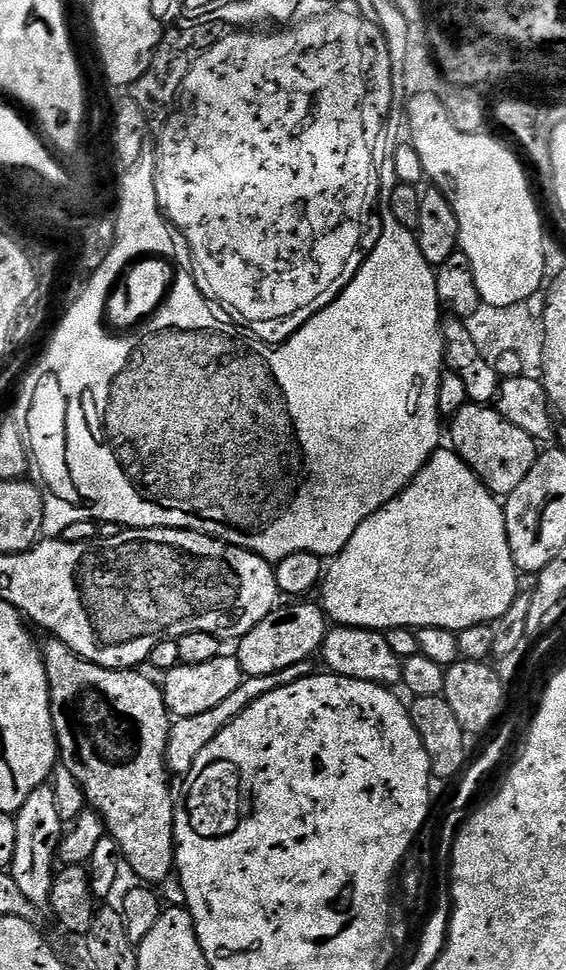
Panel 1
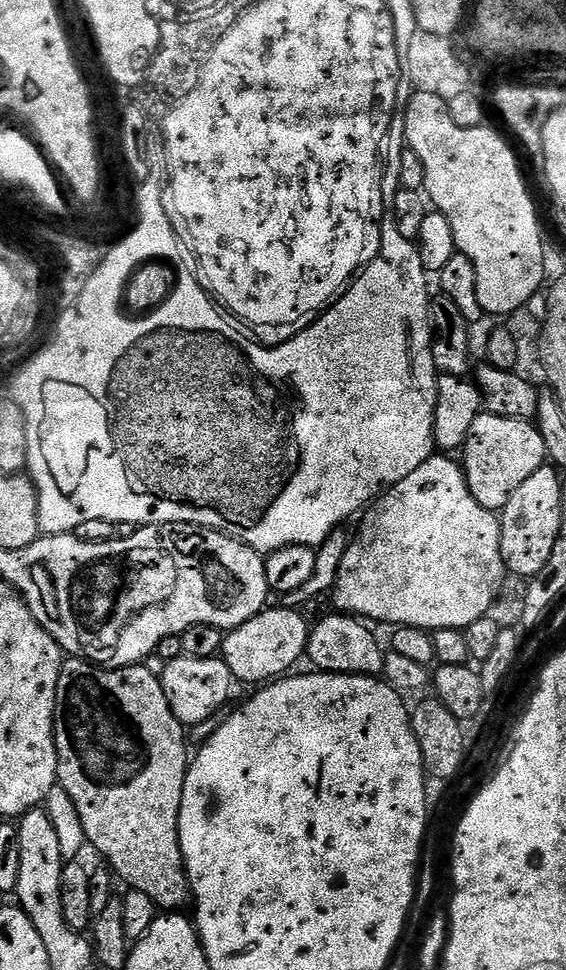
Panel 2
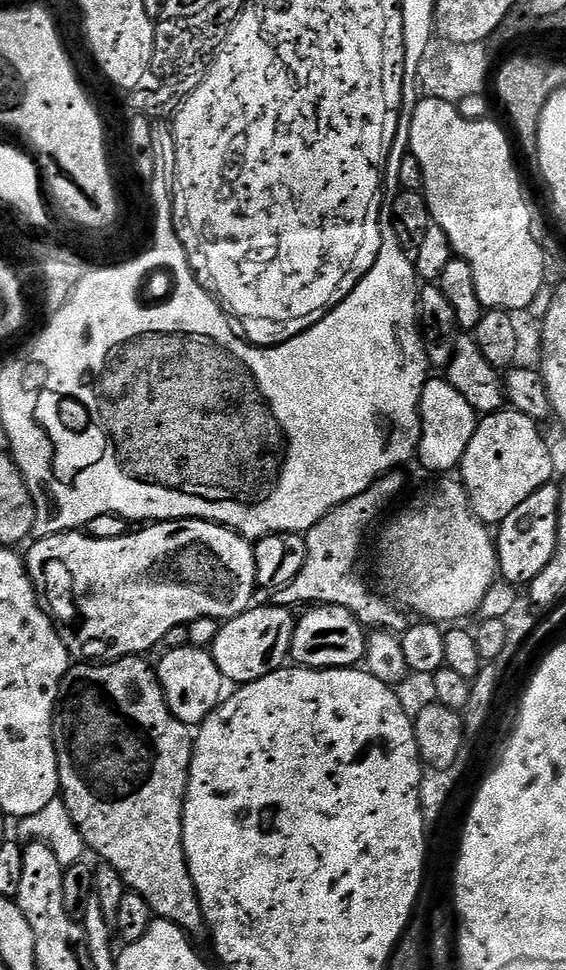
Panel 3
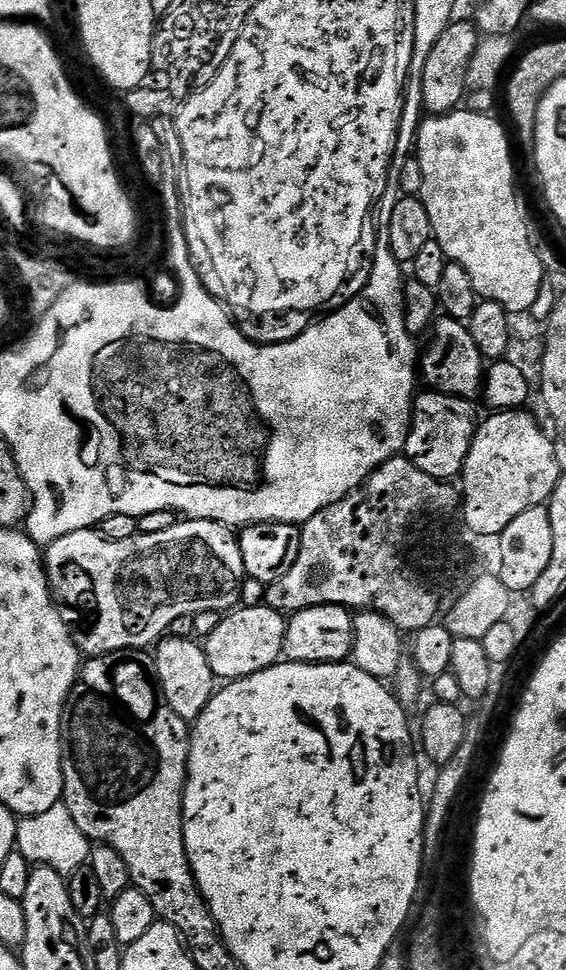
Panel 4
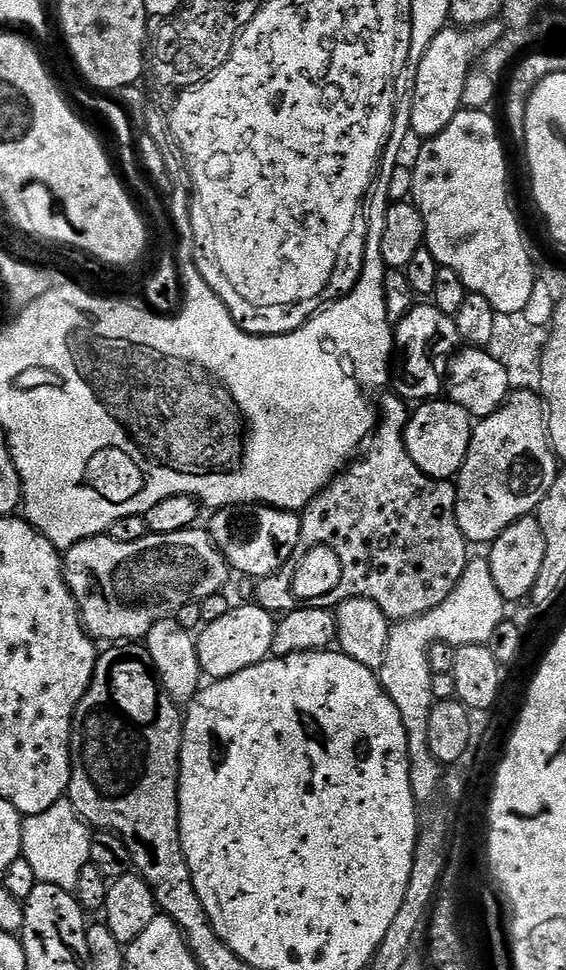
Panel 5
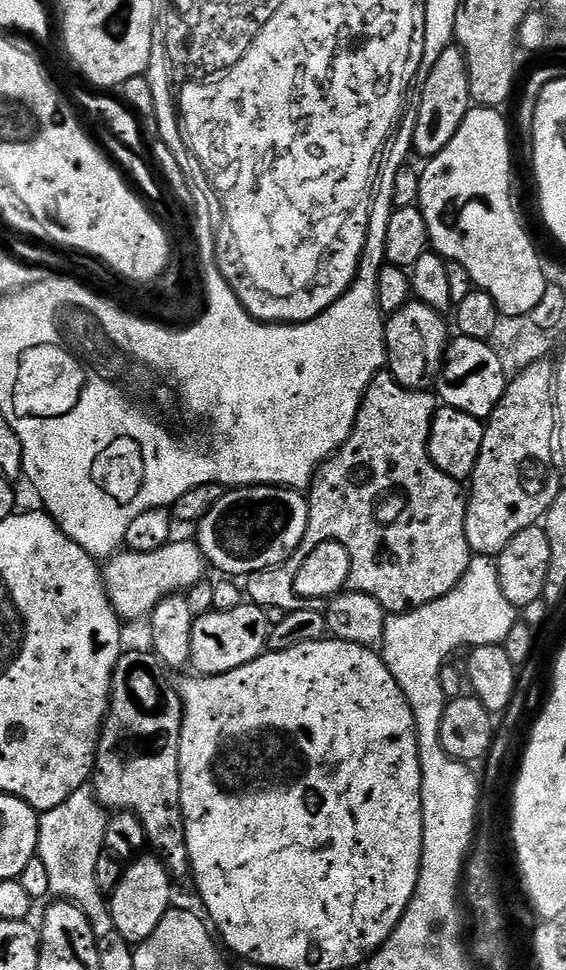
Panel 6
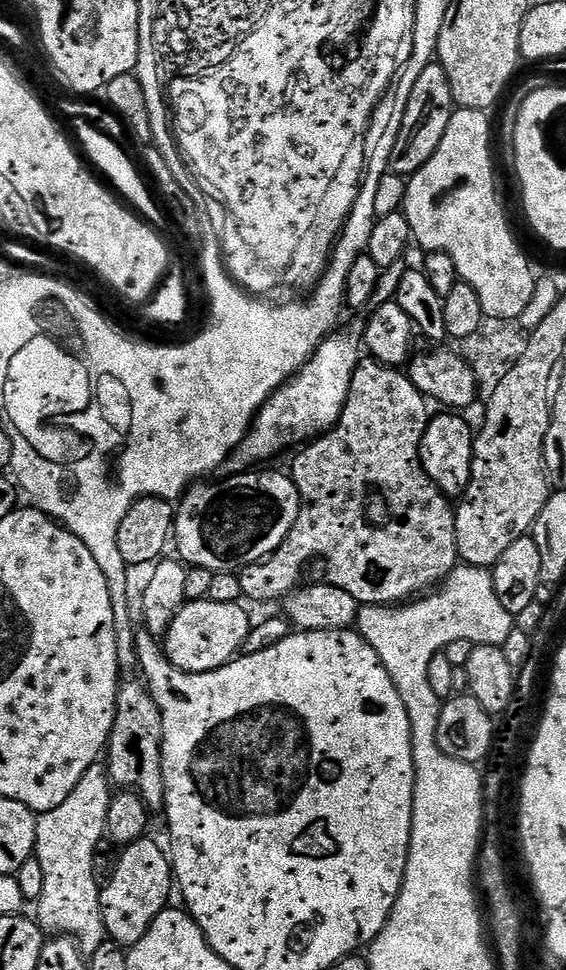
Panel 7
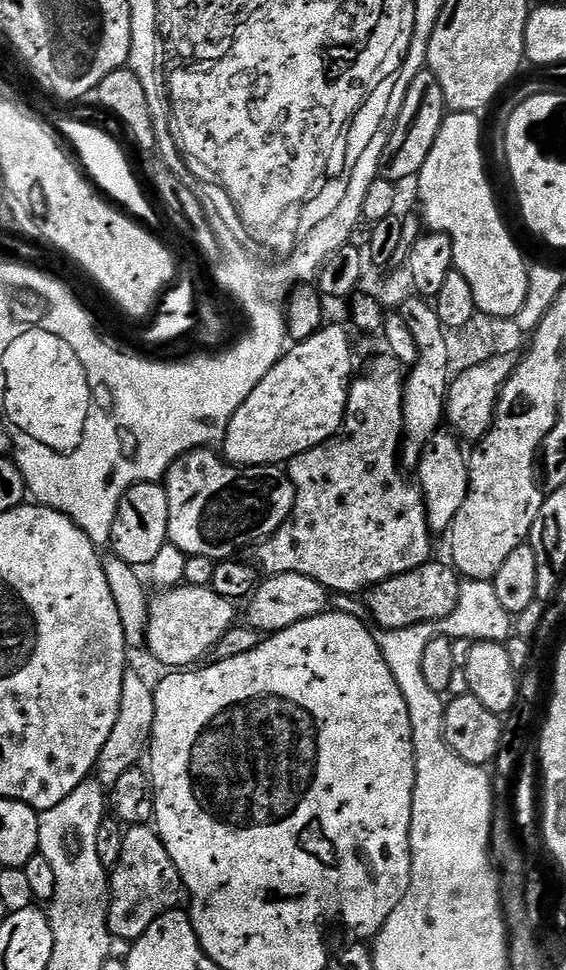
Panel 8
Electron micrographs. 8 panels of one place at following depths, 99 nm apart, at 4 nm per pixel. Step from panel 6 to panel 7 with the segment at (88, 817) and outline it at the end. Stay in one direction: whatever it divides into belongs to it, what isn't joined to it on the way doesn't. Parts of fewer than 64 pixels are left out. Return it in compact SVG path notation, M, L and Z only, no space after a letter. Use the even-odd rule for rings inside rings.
M97 762L78 778L70 798L62 806L43 813L36 821L34 857L42 868L42 890L34 913L41 929L48 934L63 934L76 941L81 953L90 954L106 942L100 909L101 881L96 881L96 847L106 836L106 814L114 795L108 769Z

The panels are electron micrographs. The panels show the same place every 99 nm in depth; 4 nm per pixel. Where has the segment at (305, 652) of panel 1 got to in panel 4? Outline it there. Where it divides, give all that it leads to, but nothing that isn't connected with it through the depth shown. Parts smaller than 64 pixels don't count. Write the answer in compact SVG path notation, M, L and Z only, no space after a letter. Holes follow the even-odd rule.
M237 607L221 619L218 630L210 634L202 644L210 670L217 681L231 682L241 680L250 674L258 674L270 666L281 663L284 654L284 635L286 634L285 613L275 612L273 608Z

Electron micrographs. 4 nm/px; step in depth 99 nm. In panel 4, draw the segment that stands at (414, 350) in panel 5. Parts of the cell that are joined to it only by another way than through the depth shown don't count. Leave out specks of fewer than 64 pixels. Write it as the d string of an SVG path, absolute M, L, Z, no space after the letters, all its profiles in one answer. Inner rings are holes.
M441 315L433 320L428 345L423 345L418 356L418 376L433 392L447 396L457 396L463 400L475 401L481 395L486 375L486 359L478 344L471 337L469 325L463 320L455 320Z

